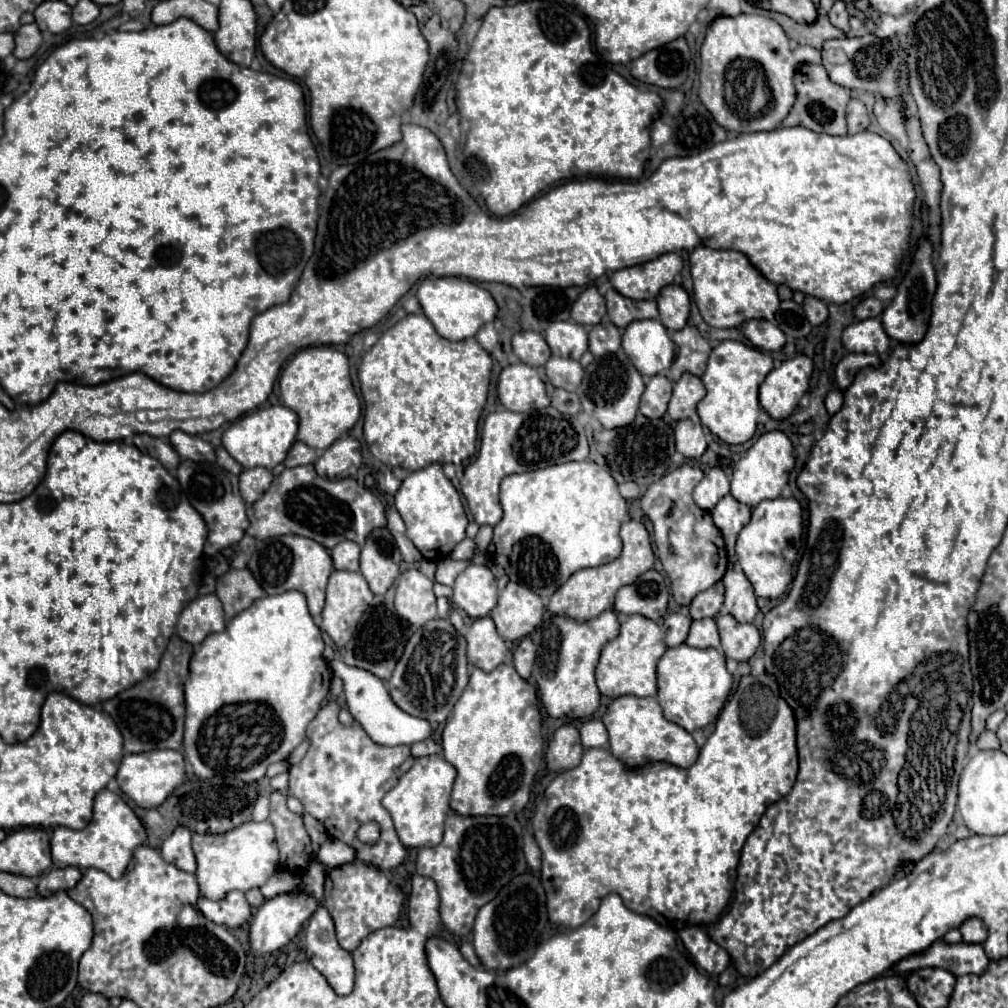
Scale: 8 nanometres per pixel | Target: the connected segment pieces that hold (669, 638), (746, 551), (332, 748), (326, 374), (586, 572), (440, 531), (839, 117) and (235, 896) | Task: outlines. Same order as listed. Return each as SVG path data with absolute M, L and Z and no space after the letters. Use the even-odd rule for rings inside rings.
M670 613L664 619L664 631L666 631L666 645L668 647L678 647L686 641L688 631L690 631L692 619L682 615L682 613Z
M772 499L754 507L750 523L736 541L738 563L758 597L778 599L792 583L792 569L802 541L802 507L796 499Z
M334 699L310 721L306 737L310 739L310 747L306 757L298 765L290 767L288 793L304 805L306 813L326 827L328 837L354 847L358 861L370 863L378 869L398 867L406 857L406 847L400 843L390 813L382 807L380 801L386 791L394 787L398 779L396 769L410 757L410 747L384 747L374 743L358 723L352 727L340 725L338 703ZM368 821L376 821L382 829L382 835L376 843L362 843L356 837L360 823Z
M308 347L298 351L282 371L280 397L282 405L296 411L300 419L298 441L316 451L330 447L330 443L348 433L360 417L360 401L350 381L348 359L332 347Z
M626 521L622 523L622 531L620 531L624 549L622 555L618 559L614 559L612 563L600 565L600 567L592 567L592 569L580 569L576 571L548 601L548 611L552 615L566 615L578 623L592 619L594 615L600 615L606 609L612 609L614 605L614 595L622 585L634 583L634 579L638 579L642 573L646 573L648 569L652 569L654 565L654 553L652 553L652 545L650 545L650 535L646 531L646 527L640 521Z
M438 463L408 473L396 493L394 505L402 521L406 523L406 537L416 545L416 549L426 559L432 561L446 559L450 551L466 537L468 519L462 507L462 499L454 485L450 483L450 479L446 479Z
M802 65L796 71L794 77L794 87L796 87L796 103L788 117L784 119L784 127L806 127L816 133L826 133L826 135L846 135L846 105L850 101L850 91L838 83L834 83L828 77L828 71L822 65Z
M240 891L230 893L222 901L210 901L210 899L202 897L198 903L198 909L204 913L206 919L210 919L218 925L226 925L228 929L240 929L252 917L250 905L248 905L244 893L240 893Z

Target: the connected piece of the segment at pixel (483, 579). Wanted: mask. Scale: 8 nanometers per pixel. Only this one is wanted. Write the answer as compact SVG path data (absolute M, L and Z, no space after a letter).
M468 565L454 583L454 603L468 617L486 617L498 599L496 579L486 565Z

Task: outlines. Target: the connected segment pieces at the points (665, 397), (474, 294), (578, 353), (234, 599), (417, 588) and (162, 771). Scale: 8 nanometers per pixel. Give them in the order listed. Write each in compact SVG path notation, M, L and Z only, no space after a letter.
M654 375L654 379L648 381L646 391L640 401L640 413L648 419L662 419L666 415L666 407L672 395L672 381L664 375Z
M428 277L418 287L418 299L436 331L450 341L474 337L486 323L492 323L498 313L494 297L480 285L462 277Z
M554 321L548 325L546 343L552 349L552 355L580 359L588 351L588 331L586 327L572 321Z
M232 567L228 573L216 579L216 595L222 601L226 619L232 619L266 593L262 591L254 575L250 575L248 569Z
M416 567L406 569L398 577L394 607L410 625L422 627L430 619L436 619L436 597L432 591L432 581L424 577Z
M158 749L158 751L146 751L138 755L124 755L120 769L116 773L116 781L124 795L132 799L142 809L156 809L160 807L168 795L174 791L174 787L182 785L184 781L184 757L180 751L170 749Z

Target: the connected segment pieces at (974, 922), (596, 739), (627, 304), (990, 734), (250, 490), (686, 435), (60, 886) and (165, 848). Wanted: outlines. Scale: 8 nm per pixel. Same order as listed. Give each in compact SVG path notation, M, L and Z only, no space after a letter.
M970 917L970 919L966 919L960 925L960 933L962 933L962 939L966 943L984 943L984 939L986 939L986 925L978 917Z
M590 719L580 727L580 737L582 737L582 747L592 749L592 747L606 747L608 745L608 733L606 727L600 719Z
M610 289L606 293L606 305L608 305L608 317L618 329L626 329L632 321L638 319L658 319L658 307L656 301L632 301L622 297L618 291Z
M984 731L980 737L978 737L978 743L976 743L978 749L998 749L1000 743L998 743L998 737L994 731Z
M264 467L246 469L240 475L240 493L246 503L254 503L268 491L270 483L272 483L272 473L268 469Z
M682 419L676 423L676 449L690 459L700 459L706 451L708 443L702 431L702 425L692 423L690 419Z
M66 867L66 869L52 869L48 873L44 873L38 881L38 893L42 897L50 897L56 891L68 891L70 887L74 887L74 883L78 883L78 879L82 879L82 871L76 867Z
M176 827L172 831L172 835L166 837L160 853L168 863L172 863L188 873L196 871L196 859L194 859L192 847L190 847L190 831L186 827Z

